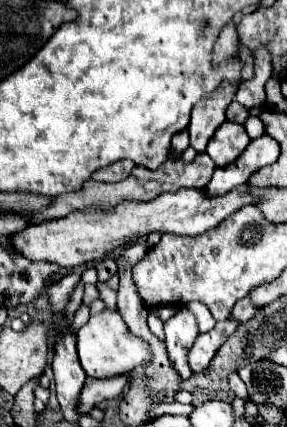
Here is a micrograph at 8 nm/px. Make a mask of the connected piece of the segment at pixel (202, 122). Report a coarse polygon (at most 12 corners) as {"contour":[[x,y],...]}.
{"contour":[[223,83],[193,107],[191,147],[205,151],[239,83]]}

